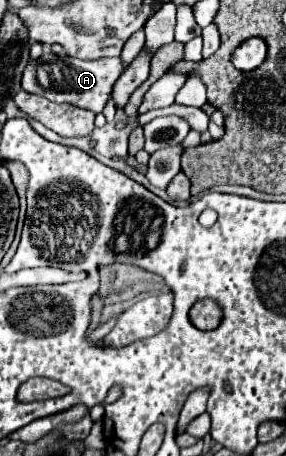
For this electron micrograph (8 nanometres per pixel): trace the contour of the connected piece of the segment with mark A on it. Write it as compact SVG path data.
M52 52L44 54L36 62L28 64L22 76L22 88L30 94L40 94L52 102L66 102L90 112L102 112L114 82L124 72L122 58L98 58L98 60L80 60L70 56L56 56Z

